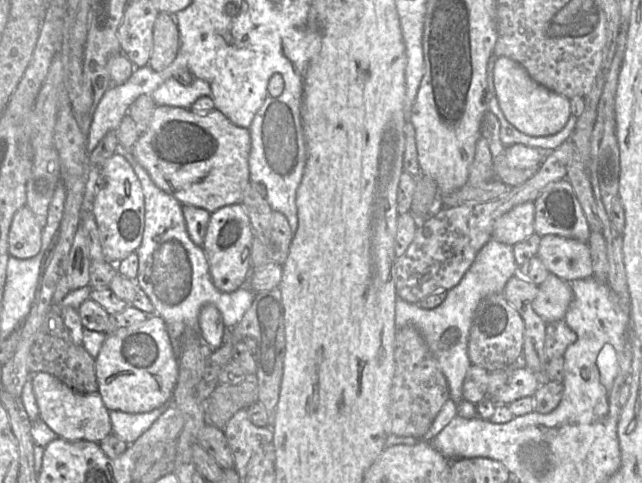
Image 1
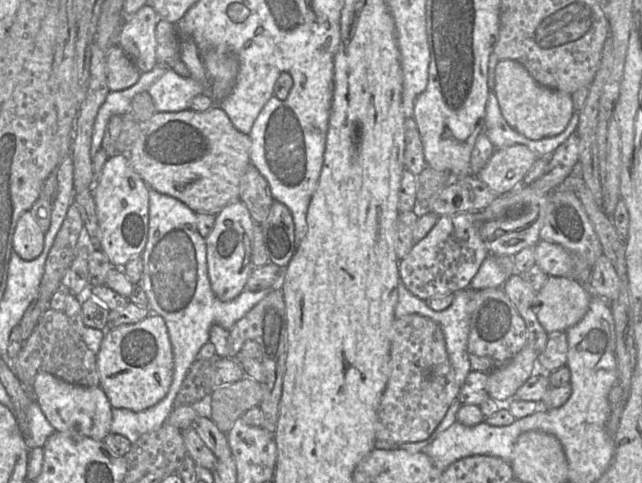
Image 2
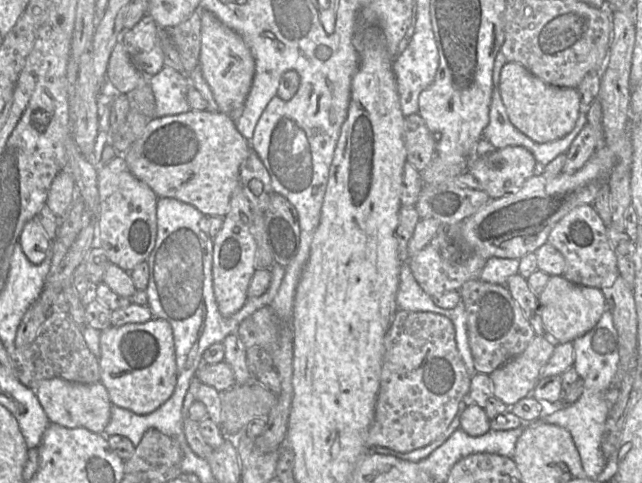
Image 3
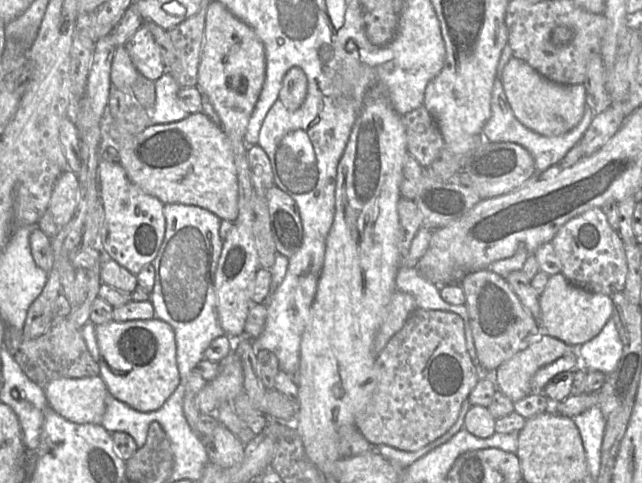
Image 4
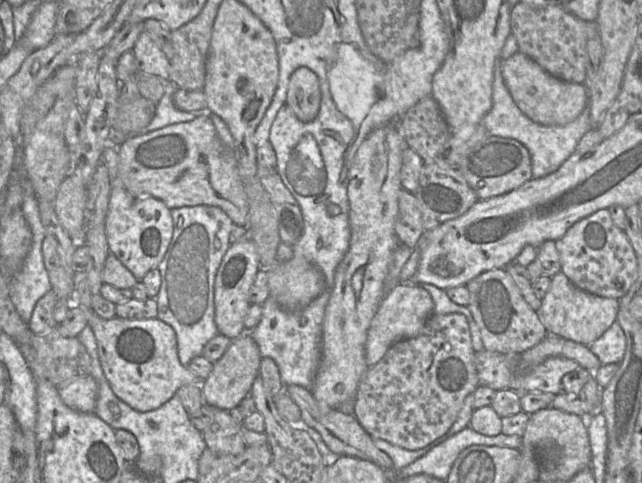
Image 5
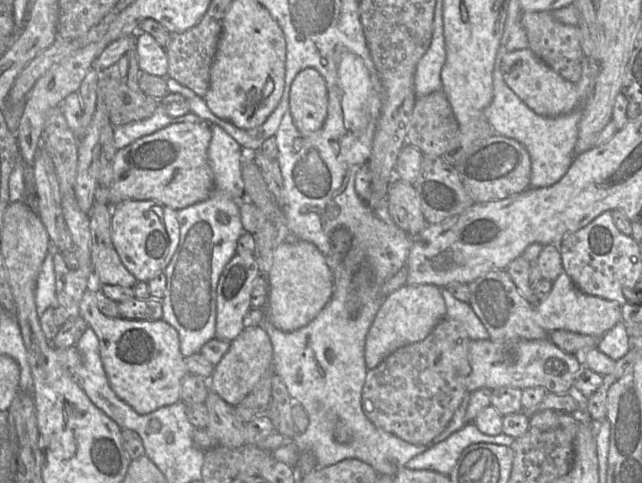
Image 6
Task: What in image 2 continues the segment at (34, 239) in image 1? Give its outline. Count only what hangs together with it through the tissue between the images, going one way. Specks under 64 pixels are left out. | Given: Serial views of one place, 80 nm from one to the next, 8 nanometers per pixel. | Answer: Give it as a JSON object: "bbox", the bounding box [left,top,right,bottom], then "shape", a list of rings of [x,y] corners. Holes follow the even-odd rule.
{"bbox":[13,211,44,261],"shape":[[[31,211],[24,212],[13,234],[13,251],[25,261],[36,259],[43,250],[44,235]]]}

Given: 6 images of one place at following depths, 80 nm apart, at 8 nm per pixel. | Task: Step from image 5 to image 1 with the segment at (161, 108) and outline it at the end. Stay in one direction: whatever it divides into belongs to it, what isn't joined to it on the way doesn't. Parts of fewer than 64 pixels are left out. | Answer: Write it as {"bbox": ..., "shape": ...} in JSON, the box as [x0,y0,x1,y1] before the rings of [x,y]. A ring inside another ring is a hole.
{"bbox":[151,77,211,109],"shape":[[[171,77],[154,90],[151,96],[156,105],[191,109],[199,98],[211,97],[211,88],[202,79],[193,79],[190,85],[184,86],[175,77]]]}

